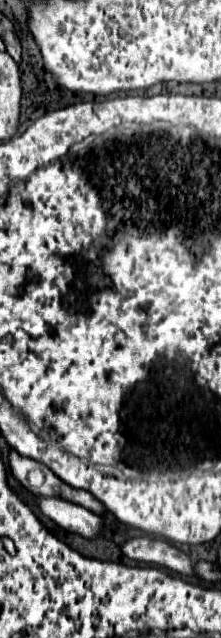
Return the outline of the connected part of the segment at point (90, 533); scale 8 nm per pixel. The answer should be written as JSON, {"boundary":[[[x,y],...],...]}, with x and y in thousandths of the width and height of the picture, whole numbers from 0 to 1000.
{"boundary":[[[181,777],[172,781],[172,796],[199,809],[217,809],[226,815],[244,815],[262,824],[299,828],[308,834],[344,834],[380,843],[425,843],[452,837],[462,828],[462,815],[443,806],[326,790],[308,784],[281,781],[226,781],[226,777]]]}

